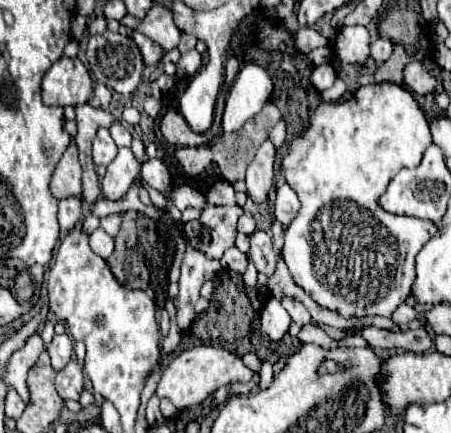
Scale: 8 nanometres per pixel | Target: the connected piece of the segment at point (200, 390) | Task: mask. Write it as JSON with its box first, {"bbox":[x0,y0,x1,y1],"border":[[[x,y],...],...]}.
{"bbox":[156,346,252,410],"border":[[[196,346],[188,348],[182,354],[178,354],[160,374],[160,380],[156,384],[156,396],[168,398],[178,410],[192,408],[206,400],[208,394],[218,390],[220,386],[226,386],[230,382],[248,382],[252,378],[252,372],[242,364],[240,356],[212,346]]]}

